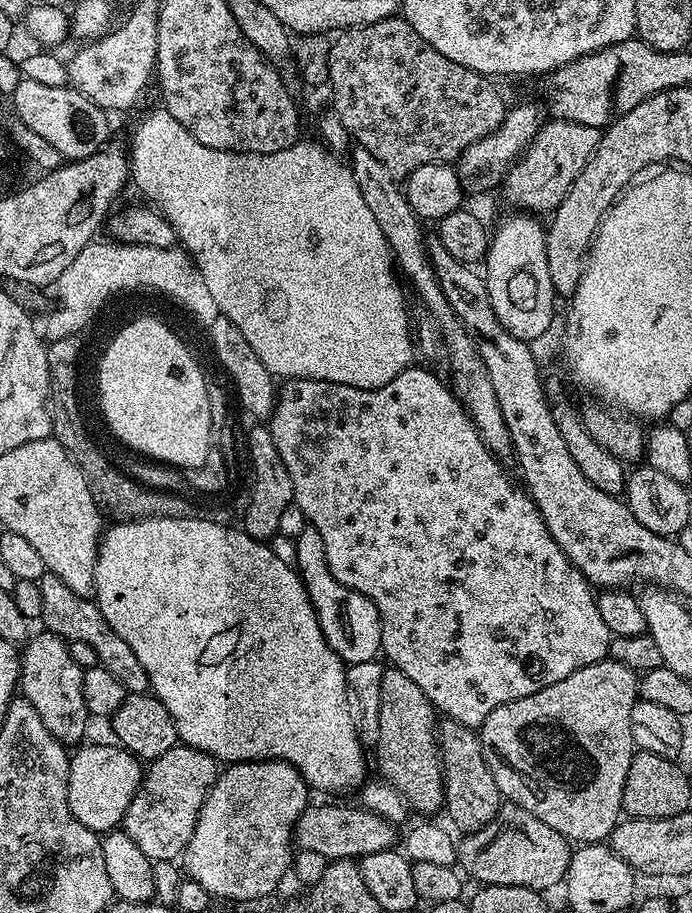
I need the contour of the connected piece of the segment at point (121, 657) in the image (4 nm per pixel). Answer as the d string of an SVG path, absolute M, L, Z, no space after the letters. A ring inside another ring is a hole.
M45 571L44 577L39 577L38 583L42 590L42 614L40 620L47 631L60 636L65 642L86 642L98 654L99 667L105 668L118 682L122 682L125 693L148 692L150 685L146 670L142 670L142 662L134 655L134 650L123 638L118 638L114 630L110 630L110 622L102 618L100 608L95 599L79 596L66 586L54 573Z

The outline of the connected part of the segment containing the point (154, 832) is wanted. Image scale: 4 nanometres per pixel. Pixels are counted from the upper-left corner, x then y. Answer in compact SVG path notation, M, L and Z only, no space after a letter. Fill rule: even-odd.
M177 743L176 747L166 750L166 754L147 765L140 788L124 815L122 831L148 860L155 862L183 857L184 847L190 842L190 834L194 834L198 814L217 775L216 757L188 744Z

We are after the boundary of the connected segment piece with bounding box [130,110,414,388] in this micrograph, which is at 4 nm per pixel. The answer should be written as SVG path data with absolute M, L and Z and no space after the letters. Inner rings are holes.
M163 110L148 112L140 120L140 125L132 132L132 148L130 147L130 180L140 187L149 205L155 206L161 216L172 224L176 231L177 241L196 264L207 289L217 302L221 316L225 316L242 332L251 349L258 354L262 365L276 378L294 380L325 380L338 382L355 388L381 388L386 386L402 370L413 363L414 332L408 329L408 304L404 301L404 288L401 277L394 267L392 251L386 242L386 234L378 227L374 214L366 207L362 198L362 190L358 190L358 182L354 182L354 174L343 159L329 152L323 144L313 142L304 144L297 142L286 150L278 150L274 154L258 154L257 152L227 152L214 150L210 146L202 146L178 118Z

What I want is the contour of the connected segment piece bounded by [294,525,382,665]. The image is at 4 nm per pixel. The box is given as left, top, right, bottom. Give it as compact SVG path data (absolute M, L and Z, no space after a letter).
M308 525L295 538L295 568L307 590L315 616L322 626L327 644L340 656L347 665L375 660L381 653L382 624L381 614L374 602L364 594L342 586L329 569L326 562L325 547L322 536L316 527Z

